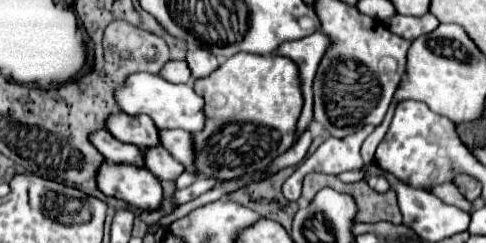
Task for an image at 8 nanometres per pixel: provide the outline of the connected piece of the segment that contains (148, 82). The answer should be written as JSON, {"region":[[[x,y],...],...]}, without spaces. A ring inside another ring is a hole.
{"region":[[[134,73],[130,75],[122,87],[116,89],[116,101],[120,109],[128,115],[148,115],[156,123],[158,129],[184,129],[188,133],[202,131],[206,125],[204,99],[194,93],[192,85],[174,85],[164,81],[160,75],[150,73]]]}

